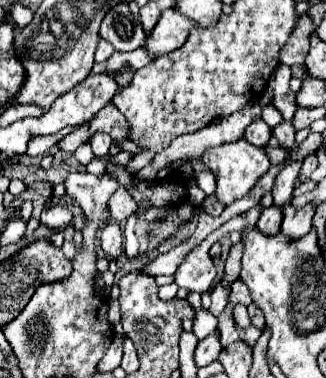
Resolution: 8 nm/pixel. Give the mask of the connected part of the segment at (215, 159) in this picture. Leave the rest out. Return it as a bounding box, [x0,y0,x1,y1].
[202,139,270,205]

